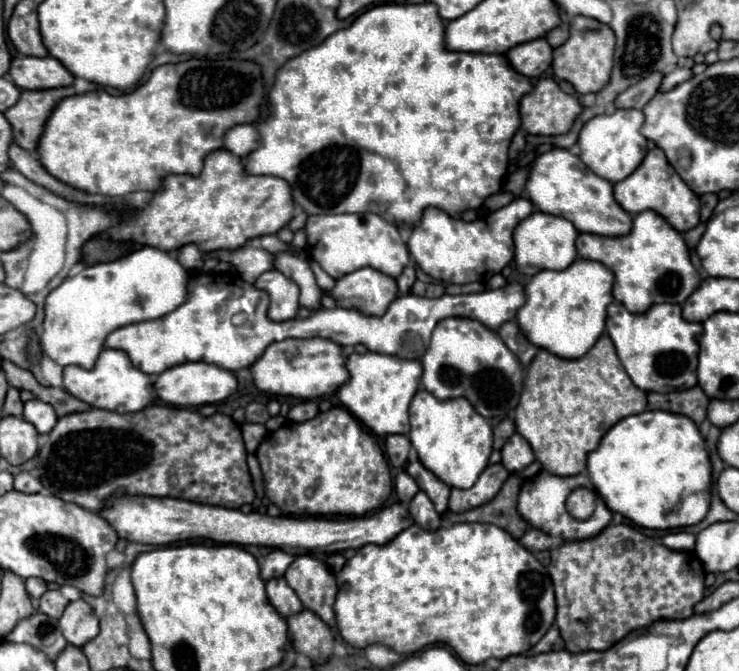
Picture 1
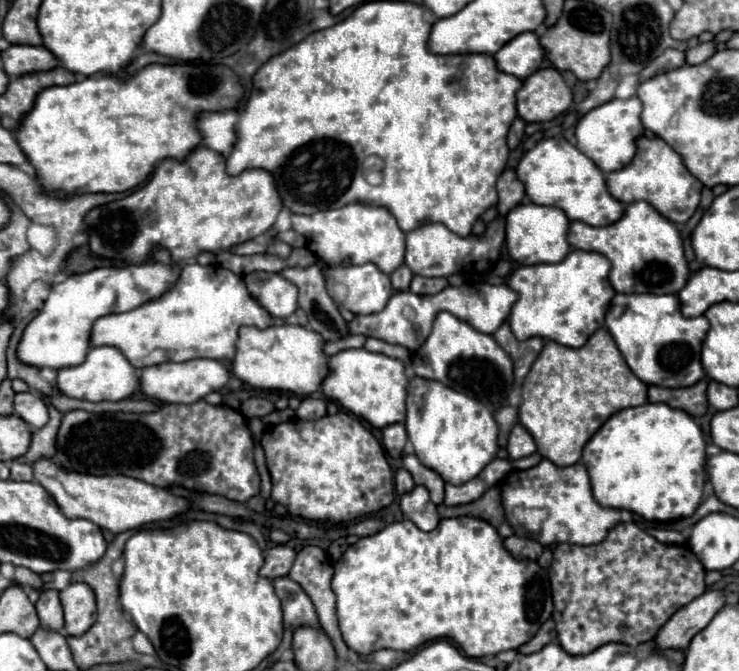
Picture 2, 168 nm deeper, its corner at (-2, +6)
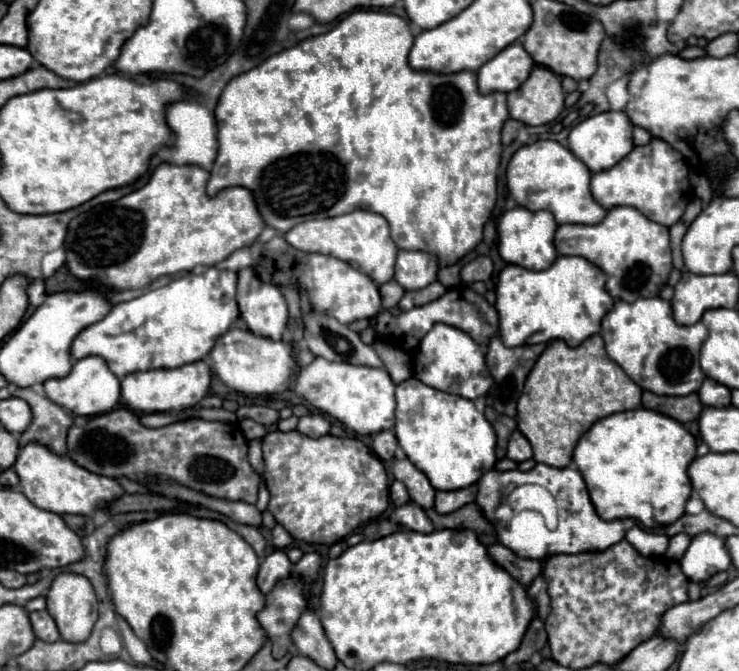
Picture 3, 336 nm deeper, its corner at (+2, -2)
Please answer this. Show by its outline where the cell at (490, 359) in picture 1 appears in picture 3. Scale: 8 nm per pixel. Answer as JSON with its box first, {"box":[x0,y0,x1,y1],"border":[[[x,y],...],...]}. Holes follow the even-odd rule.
{"box":[414,323,494,399],"border":[[[436,323],[420,341],[420,347],[414,355],[414,375],[434,389],[462,395],[464,399],[476,399],[488,393],[494,383],[490,373],[486,373],[484,353],[480,351],[480,345],[474,343],[464,331],[446,323]]]}

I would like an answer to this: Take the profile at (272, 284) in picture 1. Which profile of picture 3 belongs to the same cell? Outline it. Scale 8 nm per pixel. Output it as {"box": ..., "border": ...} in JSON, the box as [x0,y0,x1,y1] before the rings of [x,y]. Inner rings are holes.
{"box":[236,267,288,341],"border":[[[246,267],[238,273],[236,301],[240,319],[248,325],[248,331],[272,341],[282,339],[288,321],[288,305],[280,287],[262,283],[252,267]]]}

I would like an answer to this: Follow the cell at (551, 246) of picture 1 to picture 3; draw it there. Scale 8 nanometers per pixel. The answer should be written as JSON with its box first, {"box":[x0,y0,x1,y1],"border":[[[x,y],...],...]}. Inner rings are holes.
{"box":[498,207,556,271],"border":[[[514,207],[506,211],[500,221],[498,221],[498,251],[506,263],[518,263],[520,267],[530,267],[532,271],[542,271],[542,267],[550,267],[556,259],[554,251],[554,231],[556,231],[556,221],[548,211],[526,211],[524,207]]]}

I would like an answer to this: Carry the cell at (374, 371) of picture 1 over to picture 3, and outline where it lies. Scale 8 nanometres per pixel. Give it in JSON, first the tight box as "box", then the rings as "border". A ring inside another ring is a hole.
{"box":[290,357,394,435],"border":[[[316,357],[310,365],[300,369],[290,389],[308,401],[314,409],[344,423],[358,435],[370,435],[394,427],[394,383],[384,369],[358,367],[350,363],[330,363]]]}

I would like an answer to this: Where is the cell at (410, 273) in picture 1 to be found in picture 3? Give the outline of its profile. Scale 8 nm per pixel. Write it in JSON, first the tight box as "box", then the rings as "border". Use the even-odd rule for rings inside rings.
{"box":[380,281,404,309],"border":[[[388,281],[384,285],[380,285],[380,295],[382,295],[382,309],[392,309],[398,305],[398,301],[404,295],[404,289],[398,287],[398,283]]]}

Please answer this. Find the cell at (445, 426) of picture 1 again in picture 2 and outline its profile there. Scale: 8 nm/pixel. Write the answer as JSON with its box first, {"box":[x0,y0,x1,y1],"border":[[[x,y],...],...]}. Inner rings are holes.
{"box":[406,377,498,485],"border":[[[412,377],[408,383],[406,409],[406,431],[418,459],[422,459],[426,467],[434,467],[446,483],[462,485],[474,479],[474,475],[496,457],[498,425],[488,407],[476,399],[450,391],[450,387],[438,381]]]}

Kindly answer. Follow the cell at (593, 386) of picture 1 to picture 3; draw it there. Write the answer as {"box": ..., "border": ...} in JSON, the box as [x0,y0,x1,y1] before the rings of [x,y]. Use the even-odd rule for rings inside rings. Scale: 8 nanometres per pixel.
{"box":[516,335,642,467],"border":[[[592,335],[590,339],[582,341],[578,347],[568,347],[562,339],[552,341],[544,353],[538,357],[536,365],[532,367],[526,387],[522,397],[518,399],[518,415],[516,423],[518,429],[526,435],[534,449],[534,461],[546,463],[550,467],[568,467],[572,461],[572,451],[578,443],[578,439],[602,417],[618,413],[618,411],[628,411],[628,409],[638,409],[640,407],[640,397],[642,389],[618,367],[604,351],[604,343],[600,335]]]}

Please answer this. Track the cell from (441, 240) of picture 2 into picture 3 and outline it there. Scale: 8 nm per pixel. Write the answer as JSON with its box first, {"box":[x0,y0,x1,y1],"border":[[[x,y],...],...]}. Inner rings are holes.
{"box":[394,251,438,291],"border":[[[398,251],[394,279],[406,291],[416,291],[428,287],[436,281],[438,259],[426,255],[424,251]]]}

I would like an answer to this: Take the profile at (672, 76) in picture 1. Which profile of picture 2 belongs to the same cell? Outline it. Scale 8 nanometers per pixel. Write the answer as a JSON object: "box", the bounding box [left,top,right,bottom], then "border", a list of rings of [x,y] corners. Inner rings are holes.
{"box":[686,41,716,65],"border":[[[714,41],[700,43],[698,47],[686,51],[686,65],[700,65],[700,63],[704,63],[706,59],[710,59],[714,55],[714,51],[716,51],[716,43]]]}

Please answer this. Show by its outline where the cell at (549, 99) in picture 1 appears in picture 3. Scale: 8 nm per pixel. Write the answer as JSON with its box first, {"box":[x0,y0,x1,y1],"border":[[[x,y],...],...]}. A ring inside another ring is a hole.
{"box":[506,65,564,125],"border":[[[534,65],[526,83],[516,91],[510,91],[506,97],[510,117],[526,125],[544,125],[556,119],[564,109],[560,79],[542,65]]]}

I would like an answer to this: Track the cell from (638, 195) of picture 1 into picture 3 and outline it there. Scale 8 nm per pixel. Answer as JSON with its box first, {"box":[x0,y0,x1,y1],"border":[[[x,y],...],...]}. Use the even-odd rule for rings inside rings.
{"box":[590,139,692,227],"border":[[[652,139],[648,147],[634,147],[624,159],[606,171],[598,171],[590,181],[592,197],[604,209],[628,205],[638,209],[650,221],[666,227],[680,221],[688,201],[692,199],[692,187],[688,181],[688,165],[684,157],[666,141]]]}

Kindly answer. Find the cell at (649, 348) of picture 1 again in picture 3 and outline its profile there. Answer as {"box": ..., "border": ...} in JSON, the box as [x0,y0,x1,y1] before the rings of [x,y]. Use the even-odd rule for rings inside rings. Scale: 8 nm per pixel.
{"box":[600,297,708,395],"border":[[[660,297],[636,299],[634,303],[616,301],[610,315],[601,323],[600,335],[606,343],[608,357],[646,391],[656,395],[690,395],[696,393],[704,381],[698,355],[708,335],[706,327],[702,323],[690,327],[674,323],[670,303]]]}

